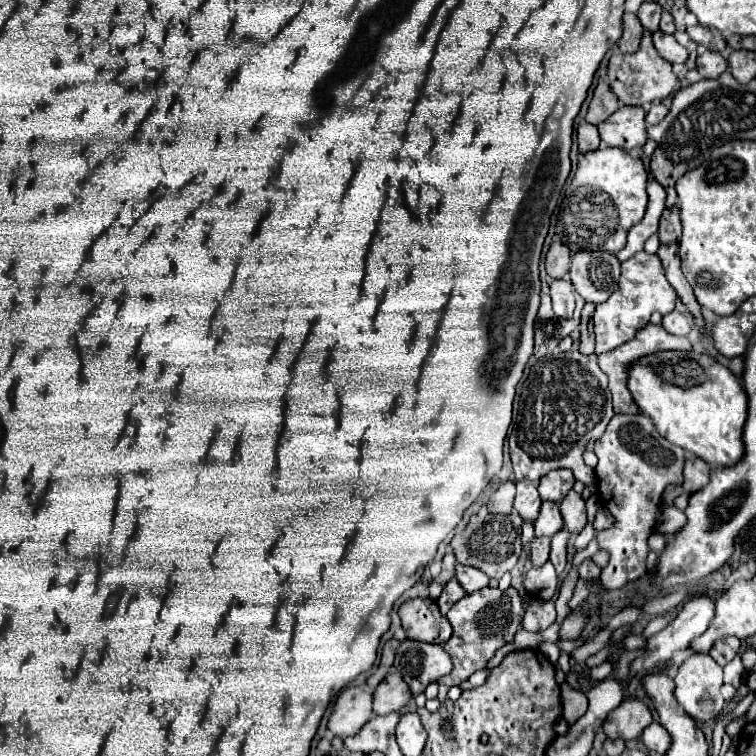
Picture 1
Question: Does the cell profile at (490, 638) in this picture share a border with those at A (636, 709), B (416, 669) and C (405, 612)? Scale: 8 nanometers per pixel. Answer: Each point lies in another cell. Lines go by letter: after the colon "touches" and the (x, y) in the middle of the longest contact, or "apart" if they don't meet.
A: apart
B: touches (451, 663)
C: touches (451, 629)

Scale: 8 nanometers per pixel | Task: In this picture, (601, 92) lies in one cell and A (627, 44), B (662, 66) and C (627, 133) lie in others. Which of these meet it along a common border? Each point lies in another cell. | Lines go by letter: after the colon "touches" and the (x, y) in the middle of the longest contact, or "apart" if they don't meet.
A: apart
B: touches (613, 91)
C: touches (610, 115)

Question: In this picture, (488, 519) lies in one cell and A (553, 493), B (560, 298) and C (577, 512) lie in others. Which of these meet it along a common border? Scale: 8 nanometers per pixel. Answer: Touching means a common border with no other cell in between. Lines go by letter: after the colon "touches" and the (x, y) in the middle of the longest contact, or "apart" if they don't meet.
A: apart
B: apart
C: apart

